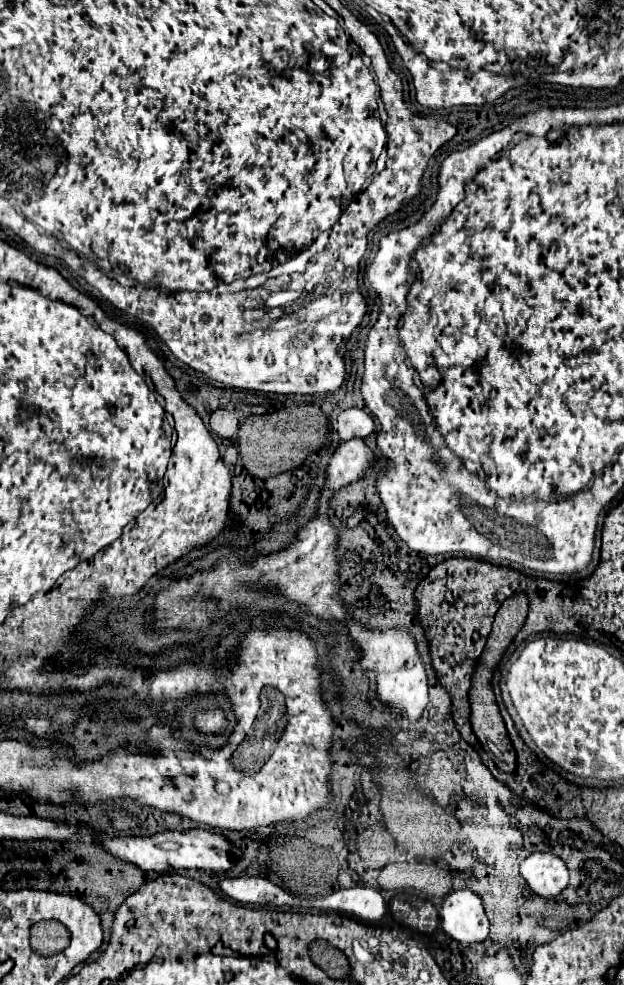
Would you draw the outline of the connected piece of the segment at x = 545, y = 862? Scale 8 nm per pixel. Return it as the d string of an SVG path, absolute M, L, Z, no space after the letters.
M534 852L520 864L520 874L532 892L552 898L568 886L568 868L562 858L550 852Z

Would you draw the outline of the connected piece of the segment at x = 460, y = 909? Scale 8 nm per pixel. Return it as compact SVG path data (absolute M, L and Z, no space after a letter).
M468 888L446 894L440 906L440 926L458 942L482 942L488 936L488 918L480 896Z

